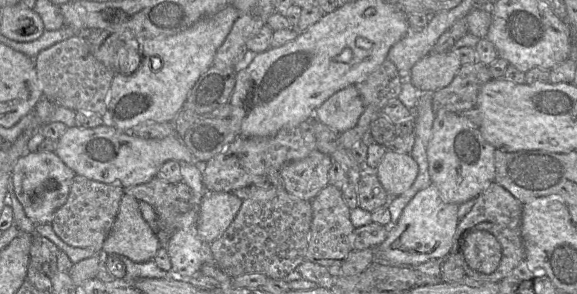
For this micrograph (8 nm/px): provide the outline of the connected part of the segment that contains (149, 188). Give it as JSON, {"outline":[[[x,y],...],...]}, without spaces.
{"outline":[[[155,176],[146,183],[125,187],[124,194],[147,202],[154,208],[157,216],[157,237],[160,245],[167,247],[178,227],[181,214],[175,209],[175,202],[179,199],[176,184]]]}

